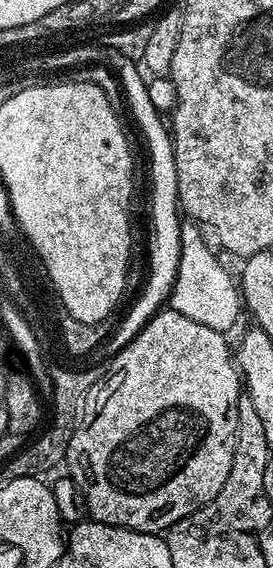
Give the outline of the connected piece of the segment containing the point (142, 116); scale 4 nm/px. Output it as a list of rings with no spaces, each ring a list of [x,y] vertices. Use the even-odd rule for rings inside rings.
[[[113,53],[108,60],[109,67],[116,73],[124,93],[125,103],[130,103],[142,132],[146,135],[146,144],[150,147],[150,180],[154,183],[154,193],[150,196],[150,224],[154,227],[154,237],[148,240],[148,271],[145,273],[144,283],[140,291],[134,297],[134,305],[126,312],[126,317],[118,324],[114,333],[110,332],[104,340],[91,350],[89,359],[95,365],[102,366],[114,359],[148,321],[157,313],[163,311],[166,299],[171,299],[174,290],[174,279],[178,273],[180,262],[180,205],[178,202],[178,175],[174,165],[174,146],[171,133],[162,125],[163,117],[153,108],[152,101],[148,96],[147,81],[144,72],[135,61],[124,58],[124,54]],[[143,76],[143,78],[142,78]],[[179,212],[179,216],[178,216]],[[103,363],[103,364],[102,364]]]

